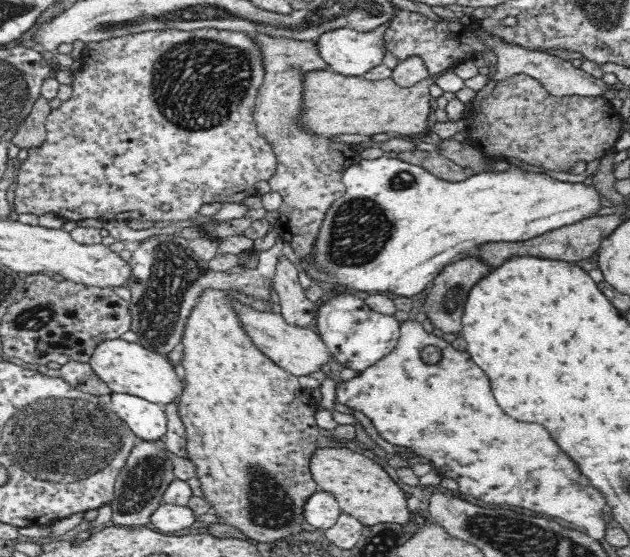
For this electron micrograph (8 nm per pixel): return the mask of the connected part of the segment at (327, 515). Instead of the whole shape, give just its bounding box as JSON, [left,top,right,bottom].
[302,489,341,530]

